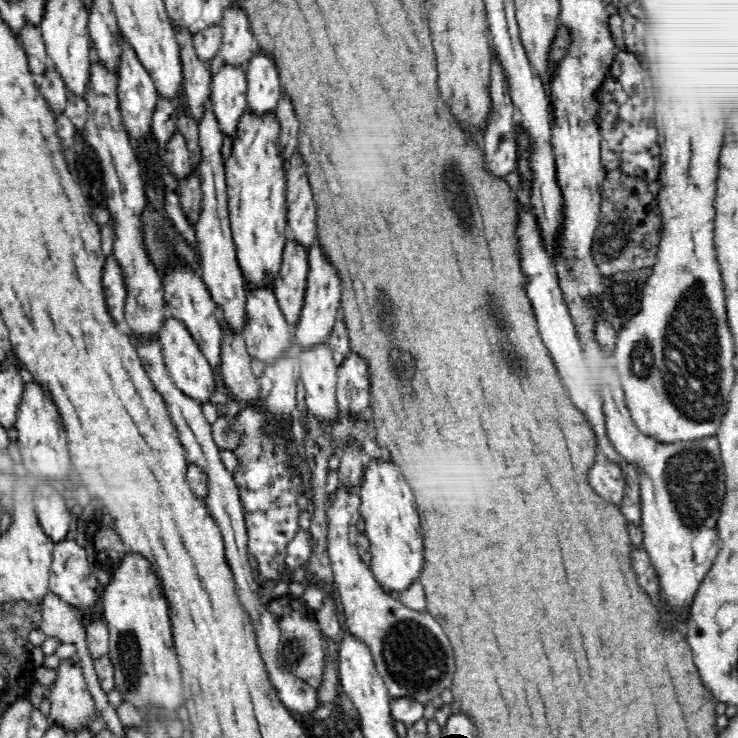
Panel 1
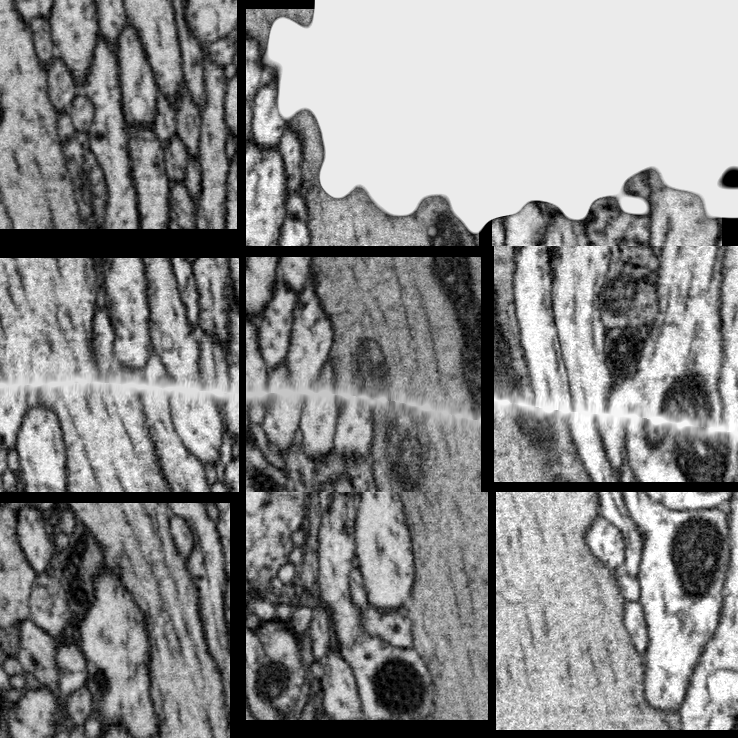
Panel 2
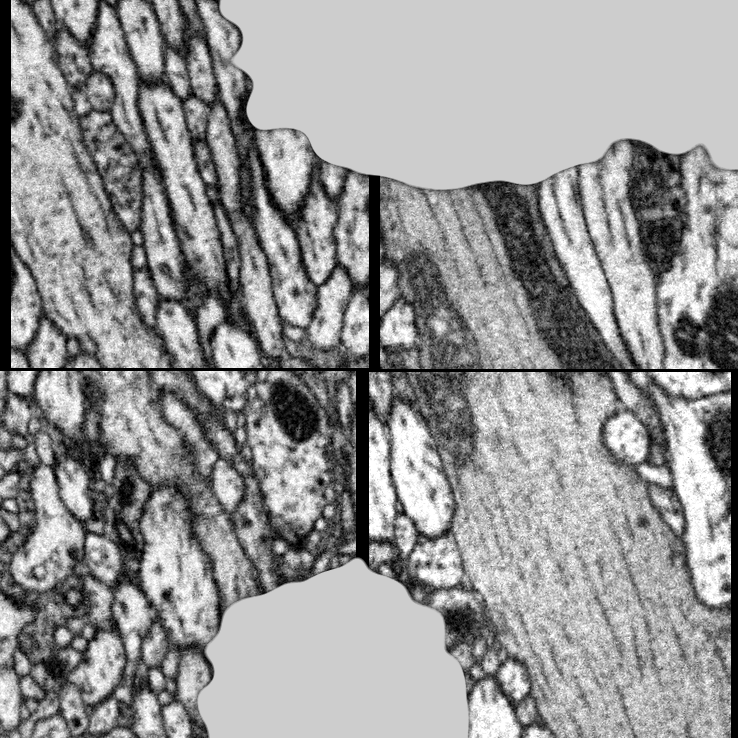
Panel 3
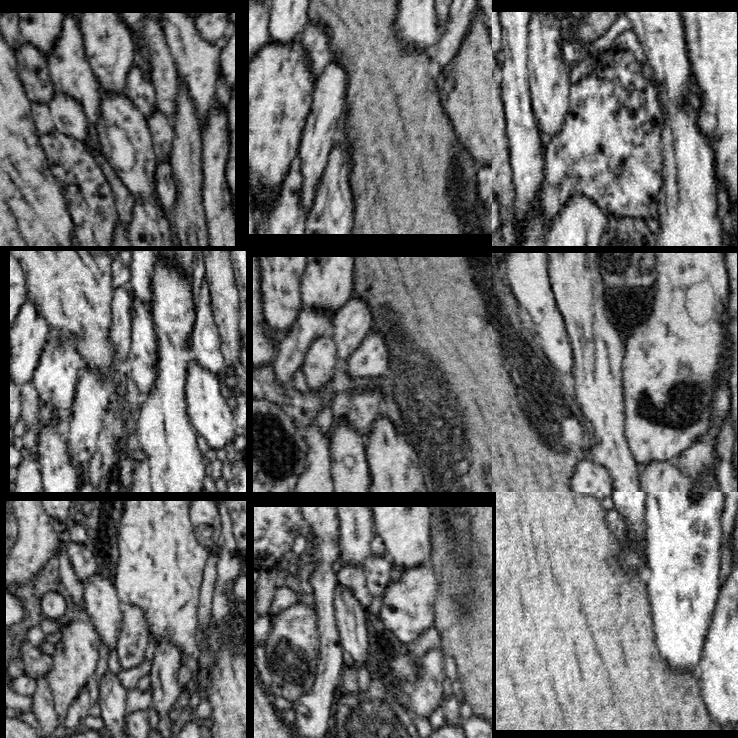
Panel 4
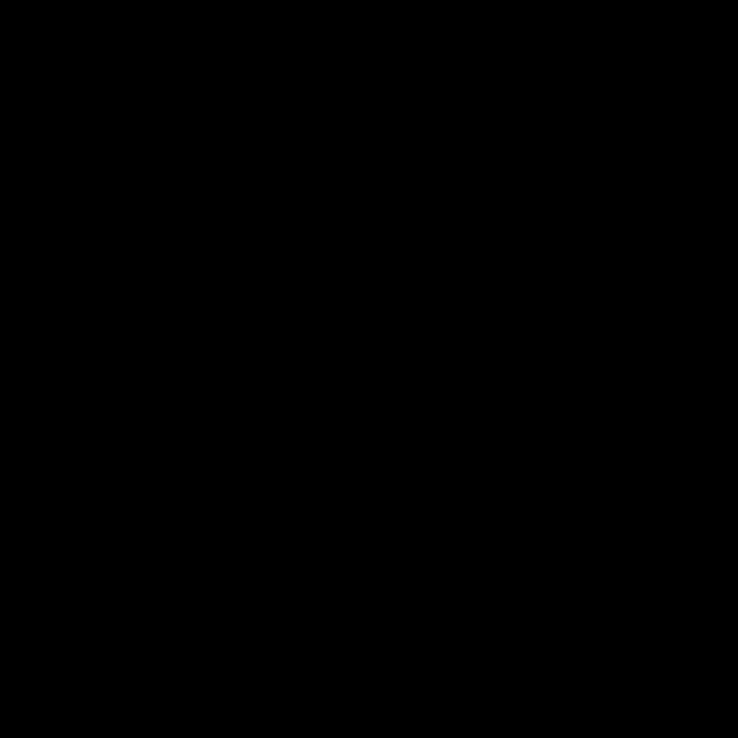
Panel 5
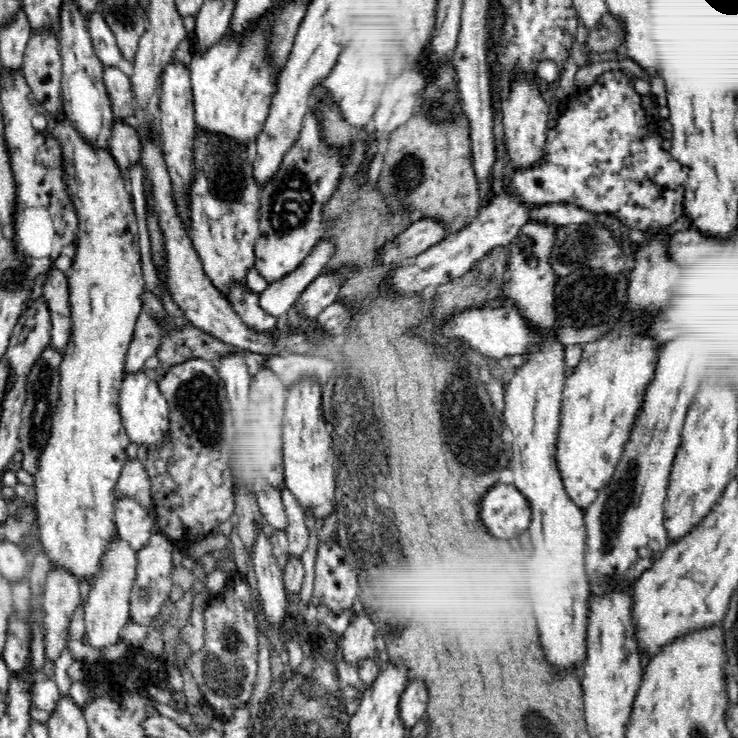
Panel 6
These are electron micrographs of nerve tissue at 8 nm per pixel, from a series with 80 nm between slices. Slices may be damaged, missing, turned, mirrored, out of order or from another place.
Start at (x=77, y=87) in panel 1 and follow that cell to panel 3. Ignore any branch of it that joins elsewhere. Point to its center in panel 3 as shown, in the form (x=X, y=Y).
(x=75, y=0)

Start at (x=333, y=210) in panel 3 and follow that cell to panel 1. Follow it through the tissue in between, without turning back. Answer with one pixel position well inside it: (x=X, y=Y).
(x=290, y=287)

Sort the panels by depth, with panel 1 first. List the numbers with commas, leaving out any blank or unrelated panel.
1, 2, 3, 4, 6

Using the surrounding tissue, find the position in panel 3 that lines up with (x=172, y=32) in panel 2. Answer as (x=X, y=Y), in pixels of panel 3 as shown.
(x=176, y=1)

